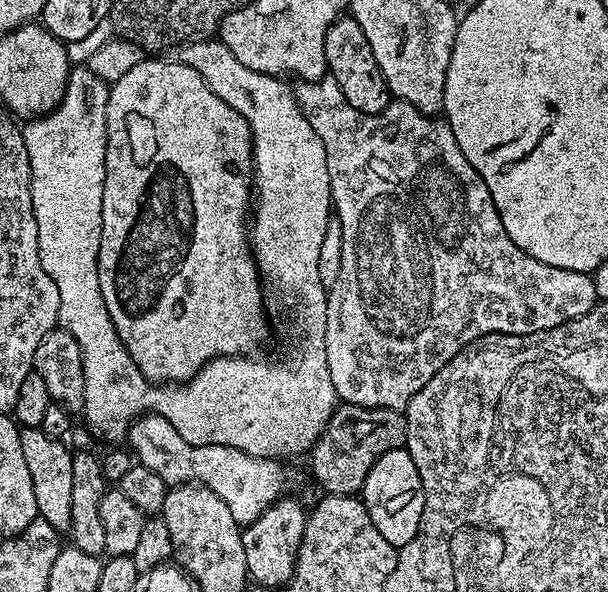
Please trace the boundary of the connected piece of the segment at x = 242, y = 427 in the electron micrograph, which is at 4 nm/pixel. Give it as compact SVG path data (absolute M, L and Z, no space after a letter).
M109 17L103 18L98 22L97 27L93 29L87 36L82 36L80 40L74 40L70 43L66 44L67 48L67 56L69 63L76 64L76 62L80 62L80 67L69 69L68 71L68 79L66 80L66 88L64 89L64 95L62 96L62 100L58 105L52 109L48 114L41 114L38 118L33 118L31 120L25 121L23 123L22 129L24 132L24 143L26 144L26 152L30 156L30 176L32 177L32 203L34 204L34 216L36 217L36 223L38 224L38 256L40 257L40 263L42 264L42 268L46 268L46 276L50 276L50 280L54 280L54 284L58 284L58 326L59 329L65 330L66 332L70 332L70 336L74 336L74 340L78 340L78 348L82 352L82 376L86 382L86 392L84 393L84 405L82 407L82 415L84 414L85 423L90 424L91 437L93 439L98 440L98 438L105 438L106 441L112 442L108 444L116 444L116 442L125 437L126 431L130 425L130 420L135 419L137 416L153 413L160 414L166 420L170 420L170 424L174 424L174 428L178 428L178 436L182 436L182 440L186 440L186 444L198 444L201 446L202 444L222 444L223 446L229 446L230 448L238 448L242 452L246 452L247 454L251 454L252 456L258 456L259 458L274 458L279 459L280 454L304 454L307 455L309 451L311 451L312 446L315 442L320 439L322 436L322 432L326 428L326 424L330 420L330 416L333 412L336 411L336 407L338 405L338 399L336 393L334 392L334 384L330 381L330 368L326 364L326 304L328 303L328 290L324 285L324 281L318 276L318 256L322 256L322 240L326 236L326 228L328 227L328 221L332 219L334 216L334 211L332 209L332 193L330 192L330 172L326 168L326 148L322 148L322 140L318 140L318 132L314 132L314 128L310 128L310 120L306 120L306 116L302 112L302 108L299 104L296 103L296 95L294 93L293 87L291 85L287 86L287 81L281 80L275 74L263 74L262 72L254 72L254 68L246 68L246 64L241 64L239 60L234 57L234 52L230 52L230 48L226 48L226 44L222 44L215 37L211 38L198 38L194 42L186 42L177 47L174 50L174 58L177 62L185 62L190 68L194 68L203 78L206 80L206 84L210 87L211 90L214 91L215 94L218 95L222 100L226 100L226 104L230 104L230 108L234 108L236 112L241 114L244 119L248 122L248 127L252 129L252 160L254 163L254 194L258 201L254 206L254 221L250 226L250 245L252 247L252 256L256 259L256 265L262 275L263 281L266 283L267 289L270 291L272 289L272 294L276 297L276 306L278 309L284 313L284 318L288 321L288 334L293 338L292 347L288 350L288 359L285 362L271 362L268 358L256 358L257 356L229 356L227 358L213 358L212 361L206 363L206 365L199 367L196 373L189 377L188 381L183 384L160 384L160 402L154 402L154 398L156 398L156 394L152 394L150 392L150 388L148 388L149 380L140 380L136 374L134 374L134 370L140 370L136 364L134 364L134 360L130 360L130 356L126 352L126 348L122 344L122 340L118 340L118 332L114 328L114 324L110 320L110 316L106 312L106 304L103 302L102 304L96 304L96 293L100 290L94 290L92 288L92 284L88 282L88 272L96 272L96 266L84 266L84 260L96 260L98 256L98 248L100 247L100 201L102 200L102 192L104 191L104 185L106 184L106 148L108 147L108 129L106 128L106 108L108 107L108 91L110 89L109 83L102 81L98 76L94 74L90 69L88 69L87 65L84 65L88 62L92 54L94 54L97 50L100 50L104 44L113 39L114 36L114 27L112 21Z

